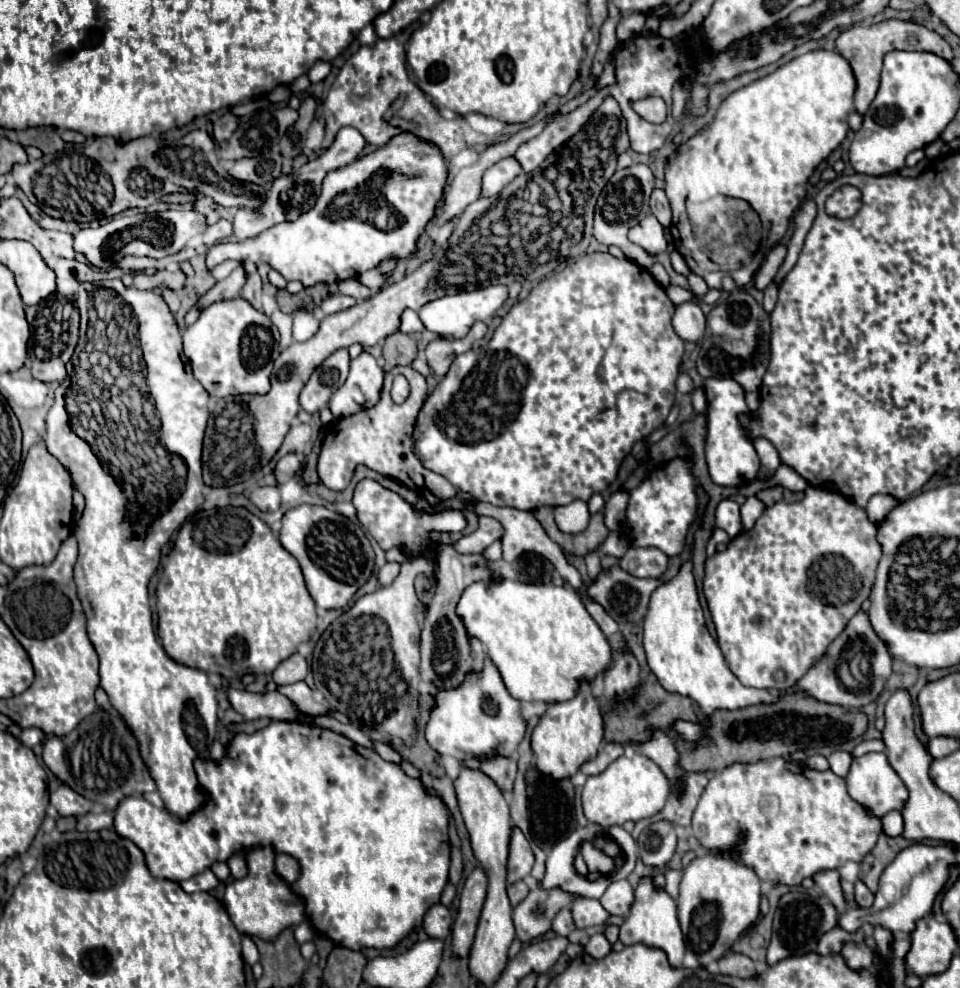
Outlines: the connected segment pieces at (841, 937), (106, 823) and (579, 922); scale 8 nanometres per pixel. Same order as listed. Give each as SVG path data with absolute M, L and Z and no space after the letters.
M835 927L833 931L829 931L829 935L825 935L825 939L821 939L817 953L819 955L831 955L831 953L839 953L841 947L845 945L845 935L849 935L847 931L843 931L841 927Z
M89 813L77 821L77 831L101 831L105 827L113 827L113 815L109 813Z
M587 897L575 899L571 905L571 911L573 911L573 919L575 919L577 929L601 925L609 917L609 911L597 899L587 899Z

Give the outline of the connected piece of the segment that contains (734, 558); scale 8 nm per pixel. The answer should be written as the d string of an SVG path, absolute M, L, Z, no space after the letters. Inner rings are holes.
M809 485L801 501L779 501L767 507L751 533L741 531L729 541L725 551L705 561L703 595L717 629L717 643L731 673L743 685L769 689L785 689L789 683L801 679L809 663L825 655L825 647L829 647L841 633L841 627L845 627L869 597L879 559L881 545L877 541L877 525L867 519L865 509L835 491ZM777 671L785 671L787 679L777 681Z

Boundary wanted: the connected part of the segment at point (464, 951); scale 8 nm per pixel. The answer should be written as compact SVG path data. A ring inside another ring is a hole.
M477 867L465 881L461 899L459 899L459 913L453 923L451 933L451 953L453 957L467 957L469 949L475 939L477 921L481 915L481 905L485 901L487 889L487 875L481 867Z

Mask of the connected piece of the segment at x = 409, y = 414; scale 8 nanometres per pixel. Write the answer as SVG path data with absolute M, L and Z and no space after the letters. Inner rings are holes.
M410 365L397 366L385 374L380 399L375 407L369 407L365 411L359 411L349 417L337 419L321 447L319 455L319 477L323 485L327 485L333 491L343 491L351 483L351 477L355 473L357 465L367 465L369 469L391 477L399 481L401 485L417 491L431 509L439 507L447 499L459 499L459 489L453 487L443 475L433 473L431 469L425 469L417 455L413 453L413 429L417 423L417 415L428 396L426 378L415 371ZM395 375L403 375L409 382L409 397L405 403L397 405L391 400L391 382Z

